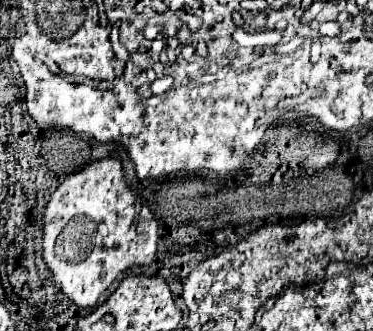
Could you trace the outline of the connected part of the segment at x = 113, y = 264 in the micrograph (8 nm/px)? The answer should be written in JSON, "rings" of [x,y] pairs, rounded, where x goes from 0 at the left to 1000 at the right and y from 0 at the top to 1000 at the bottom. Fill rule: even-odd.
{"rings":[[[265,480],[174,535],[110,637],[115,789],[174,903],[217,934],[255,927],[298,855],[330,837],[330,819],[410,795],[426,722],[421,665],[394,616],[383,619],[375,656],[405,677],[394,704],[367,698],[362,595],[330,541],[314,480]]]}

